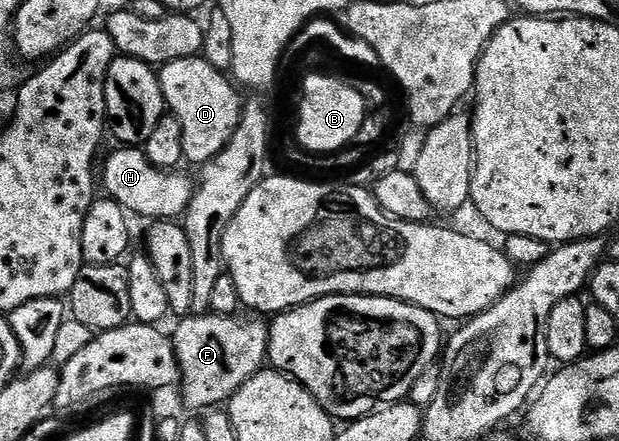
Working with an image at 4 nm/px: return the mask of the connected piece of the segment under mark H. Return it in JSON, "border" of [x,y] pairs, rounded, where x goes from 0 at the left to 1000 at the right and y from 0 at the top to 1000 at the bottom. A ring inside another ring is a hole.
{"border":[[[197,329],[189,338],[192,342],[181,345],[171,372],[162,379],[162,415],[171,422],[170,440],[176,449],[186,451],[199,478],[212,490],[225,488],[234,501],[281,501],[299,490],[313,444],[317,415],[312,404],[292,397],[296,390],[288,383],[267,388],[246,374],[229,333]]]}

